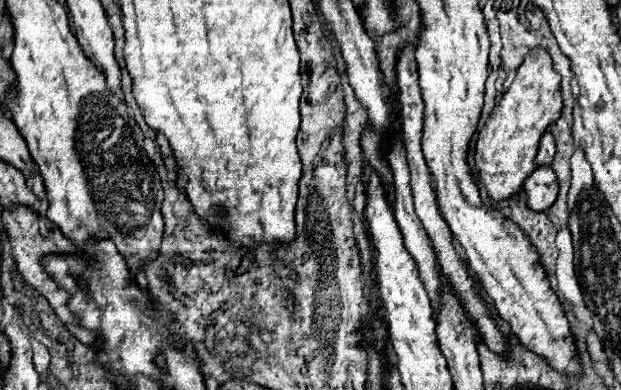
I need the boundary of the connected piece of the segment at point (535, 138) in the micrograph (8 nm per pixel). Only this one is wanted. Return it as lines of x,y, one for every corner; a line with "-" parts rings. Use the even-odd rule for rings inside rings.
543,48
531,50
517,70
509,90
495,104
483,130
477,136
475,166
481,182
493,202
503,202
521,192
521,184
535,170
537,144
543,132
561,114
561,88
559,74
551,66
551,58

